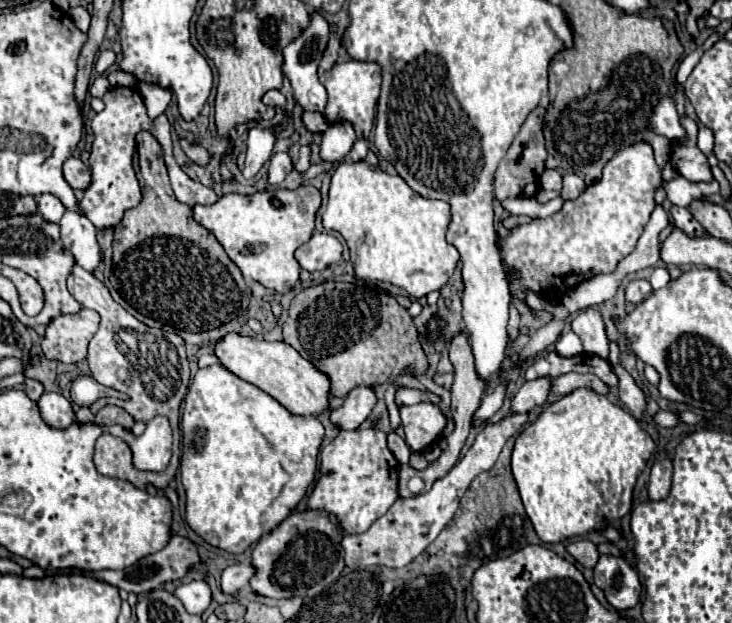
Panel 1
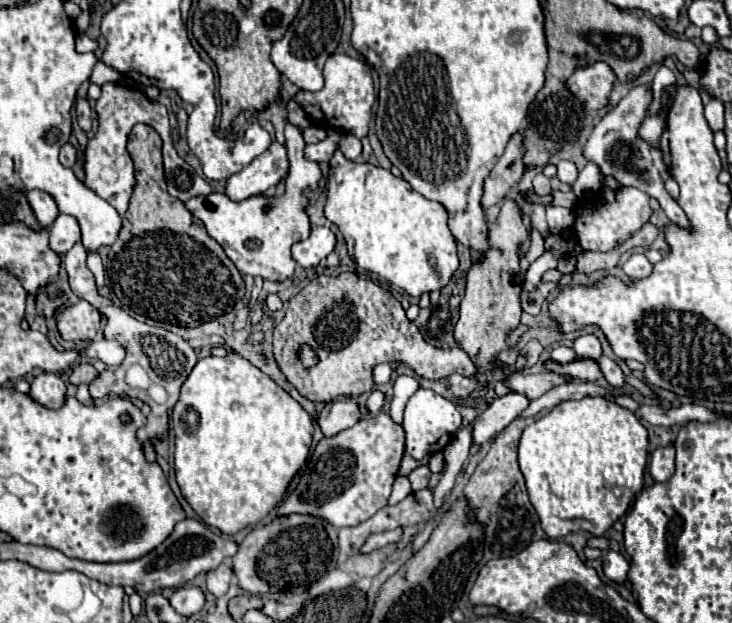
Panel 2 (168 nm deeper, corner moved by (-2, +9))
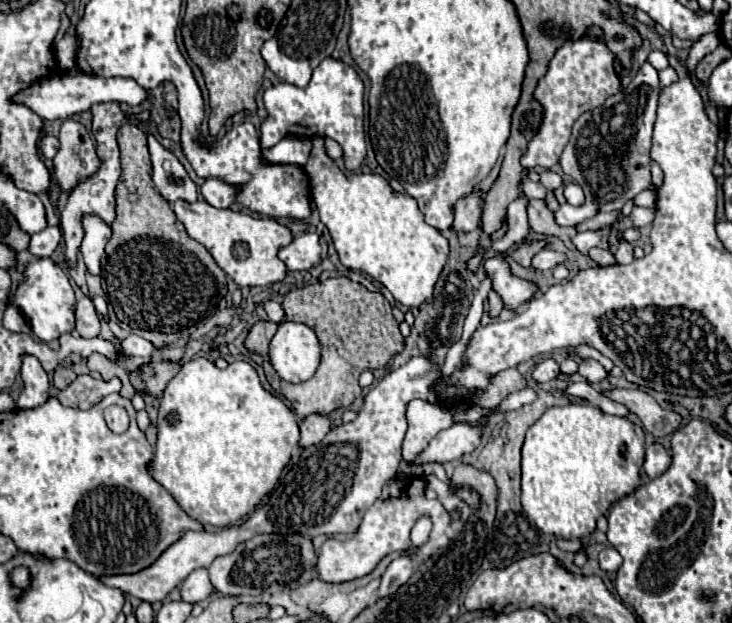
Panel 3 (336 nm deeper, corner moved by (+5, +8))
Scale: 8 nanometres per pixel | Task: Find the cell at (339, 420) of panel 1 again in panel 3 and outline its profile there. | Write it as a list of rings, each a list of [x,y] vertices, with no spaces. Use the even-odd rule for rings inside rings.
[[[310,414],[308,418],[304,418],[300,422],[300,448],[308,448],[314,444],[320,444],[322,438],[328,434],[330,430],[330,420],[328,416],[320,416],[320,414]]]

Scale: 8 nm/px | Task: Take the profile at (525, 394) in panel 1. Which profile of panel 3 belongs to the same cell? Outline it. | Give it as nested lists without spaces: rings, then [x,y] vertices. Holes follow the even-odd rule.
[[[454,424],[448,430],[438,432],[438,436],[418,452],[418,460],[412,464],[428,464],[428,462],[450,462],[458,460],[464,454],[470,454],[480,444],[482,428],[470,424]]]

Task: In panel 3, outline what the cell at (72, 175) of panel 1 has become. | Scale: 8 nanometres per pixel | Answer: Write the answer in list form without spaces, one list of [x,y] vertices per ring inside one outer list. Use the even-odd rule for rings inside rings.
[[[50,134],[42,136],[42,140],[40,140],[40,148],[42,148],[44,156],[52,160],[52,158],[56,156],[56,152],[58,152],[58,138],[56,138],[56,136],[50,136]]]

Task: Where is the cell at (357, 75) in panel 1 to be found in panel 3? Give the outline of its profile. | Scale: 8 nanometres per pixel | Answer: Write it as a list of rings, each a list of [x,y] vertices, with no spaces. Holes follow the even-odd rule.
[[[326,58],[314,70],[312,80],[306,88],[298,88],[288,82],[280,82],[276,86],[266,88],[264,92],[264,106],[266,106],[266,120],[260,126],[260,144],[262,148],[272,148],[284,136],[328,136],[334,138],[344,150],[344,166],[346,170],[358,170],[366,158],[366,144],[364,144],[364,84],[358,78],[356,70],[342,60]]]

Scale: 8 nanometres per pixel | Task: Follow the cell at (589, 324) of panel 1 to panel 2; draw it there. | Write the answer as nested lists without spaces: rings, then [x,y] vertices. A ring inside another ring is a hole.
[[[581,335],[575,339],[575,353],[577,353],[577,359],[599,359],[603,355],[603,349],[601,349],[601,341],[599,337],[595,335]]]

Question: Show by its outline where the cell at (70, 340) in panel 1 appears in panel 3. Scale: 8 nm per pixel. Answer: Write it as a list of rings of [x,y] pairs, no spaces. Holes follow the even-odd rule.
[[[84,296],[76,304],[76,332],[82,338],[94,338],[100,334],[100,318],[96,314],[92,298]]]

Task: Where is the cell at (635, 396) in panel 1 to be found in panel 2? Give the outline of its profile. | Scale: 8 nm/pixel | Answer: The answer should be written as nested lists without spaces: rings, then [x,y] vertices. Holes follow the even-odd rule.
[[[603,355],[601,359],[597,359],[597,363],[599,363],[599,367],[601,367],[605,379],[607,379],[613,387],[617,387],[617,389],[625,389],[625,375],[623,375],[621,367],[619,367],[613,359],[609,359],[609,357]]]

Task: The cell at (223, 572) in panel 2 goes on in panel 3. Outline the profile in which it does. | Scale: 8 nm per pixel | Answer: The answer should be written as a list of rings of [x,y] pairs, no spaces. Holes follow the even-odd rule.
[[[204,568],[194,570],[194,572],[180,584],[180,598],[182,598],[184,602],[190,602],[190,604],[196,604],[196,602],[206,600],[212,592],[214,592],[214,588],[212,588],[210,578],[208,578],[208,572],[206,572]]]

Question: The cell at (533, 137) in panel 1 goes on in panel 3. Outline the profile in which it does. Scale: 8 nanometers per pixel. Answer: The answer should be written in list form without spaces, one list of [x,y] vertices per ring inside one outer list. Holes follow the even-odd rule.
[[[472,192],[470,196],[466,196],[454,204],[452,228],[456,232],[472,232],[478,228],[480,216],[482,216],[482,202],[480,202],[478,192]]]

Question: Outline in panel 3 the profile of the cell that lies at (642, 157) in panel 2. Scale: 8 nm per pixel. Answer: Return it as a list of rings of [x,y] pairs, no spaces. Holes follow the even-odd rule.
[[[646,60],[640,66],[634,80],[624,90],[620,90],[616,96],[610,96],[604,102],[604,106],[584,112],[574,122],[572,138],[570,138],[568,146],[564,148],[564,152],[560,156],[560,166],[562,166],[562,172],[566,176],[570,176],[576,184],[580,184],[584,188],[586,204],[580,206],[580,208],[560,206],[558,212],[554,212],[556,224],[560,224],[560,226],[578,226],[586,218],[592,218],[598,210],[602,210],[602,212],[620,210],[628,200],[632,200],[632,196],[636,196],[638,192],[648,188],[648,184],[650,184],[650,140],[652,140],[652,126],[654,126],[654,120],[656,120],[658,94],[660,94],[658,70]]]

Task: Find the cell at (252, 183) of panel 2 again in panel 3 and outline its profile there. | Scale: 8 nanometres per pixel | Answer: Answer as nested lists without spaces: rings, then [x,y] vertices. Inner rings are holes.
[[[208,178],[200,186],[200,194],[214,208],[228,208],[234,202],[236,188],[226,184],[226,182],[222,182],[222,180],[218,180],[218,178]]]

